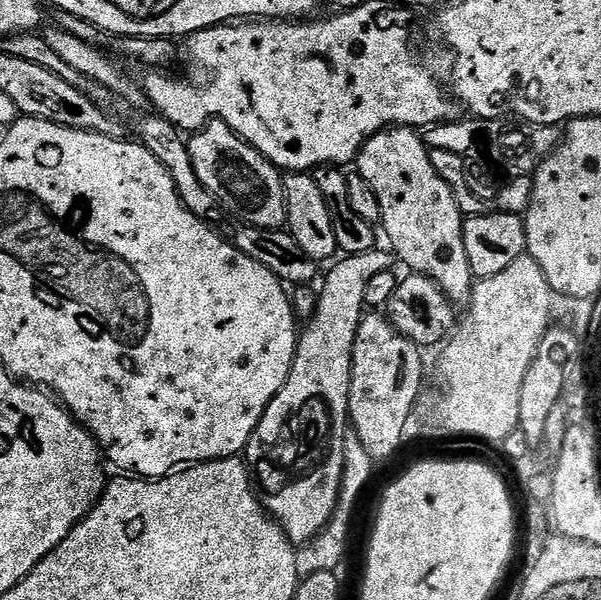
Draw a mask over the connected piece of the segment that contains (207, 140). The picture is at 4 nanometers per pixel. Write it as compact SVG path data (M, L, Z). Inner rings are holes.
M217 118L211 120L205 128L193 133L188 143L192 166L196 166L196 178L200 178L200 182L204 182L206 189L242 224L244 222L251 224L254 228L264 228L264 230L281 229L285 225L286 203L282 189L283 173L270 161L264 159L251 144L240 139L223 120Z

